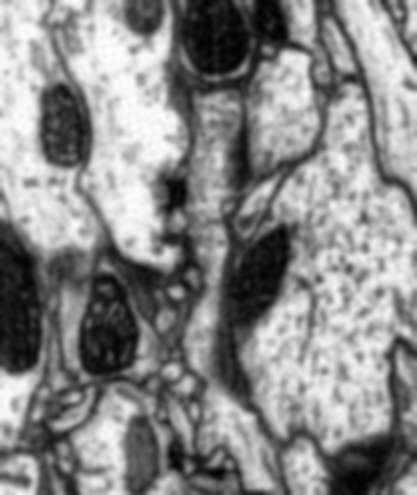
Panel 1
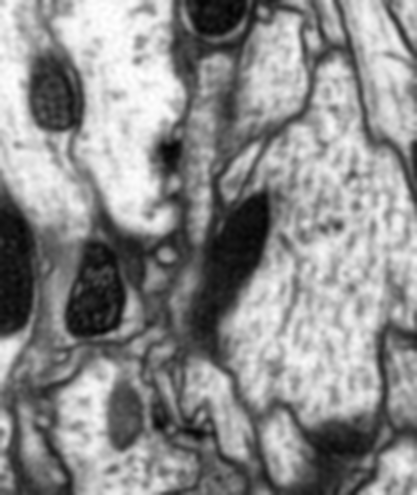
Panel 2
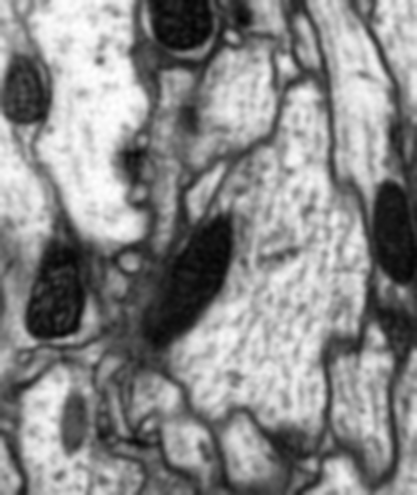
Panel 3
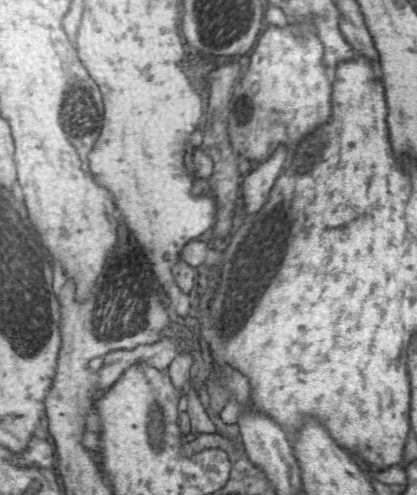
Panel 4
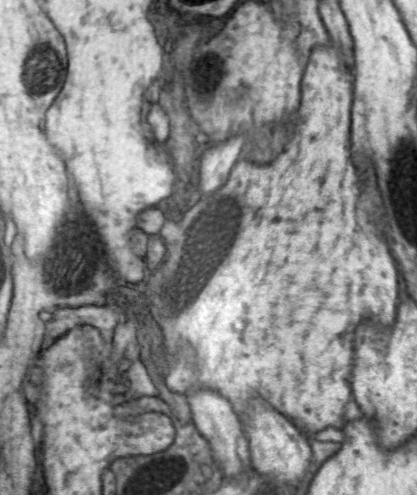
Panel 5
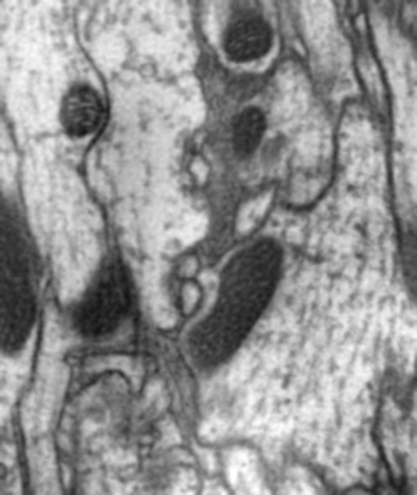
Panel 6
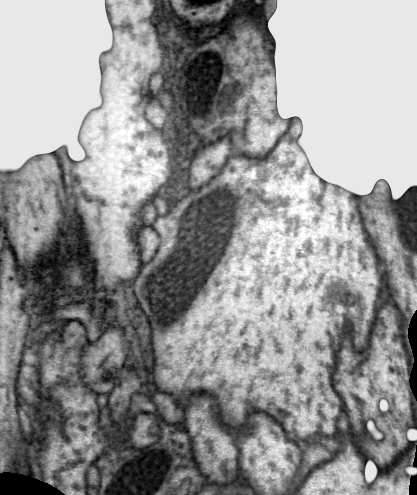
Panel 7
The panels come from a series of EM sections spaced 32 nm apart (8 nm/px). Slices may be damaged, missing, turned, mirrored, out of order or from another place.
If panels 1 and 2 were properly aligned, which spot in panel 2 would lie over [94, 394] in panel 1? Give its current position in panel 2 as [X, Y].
[78, 354]

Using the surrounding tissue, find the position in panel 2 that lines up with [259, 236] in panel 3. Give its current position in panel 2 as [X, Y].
[298, 210]

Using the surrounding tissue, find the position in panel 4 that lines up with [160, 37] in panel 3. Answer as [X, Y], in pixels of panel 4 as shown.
[206, 41]

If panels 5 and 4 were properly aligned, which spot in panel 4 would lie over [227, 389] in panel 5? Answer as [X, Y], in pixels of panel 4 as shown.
[281, 417]

